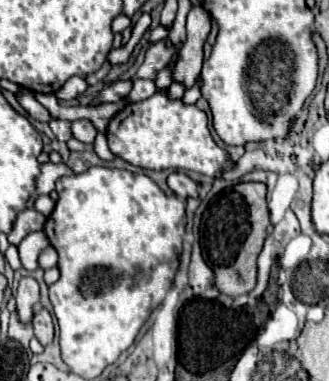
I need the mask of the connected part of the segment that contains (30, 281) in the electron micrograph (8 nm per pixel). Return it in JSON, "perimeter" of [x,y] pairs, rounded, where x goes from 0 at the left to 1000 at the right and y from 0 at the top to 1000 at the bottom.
{"perimeter":[[[67,727],[49,769],[49,816],[61,843],[91,843],[103,827],[103,795],[116,795],[122,753],[103,727]]]}

